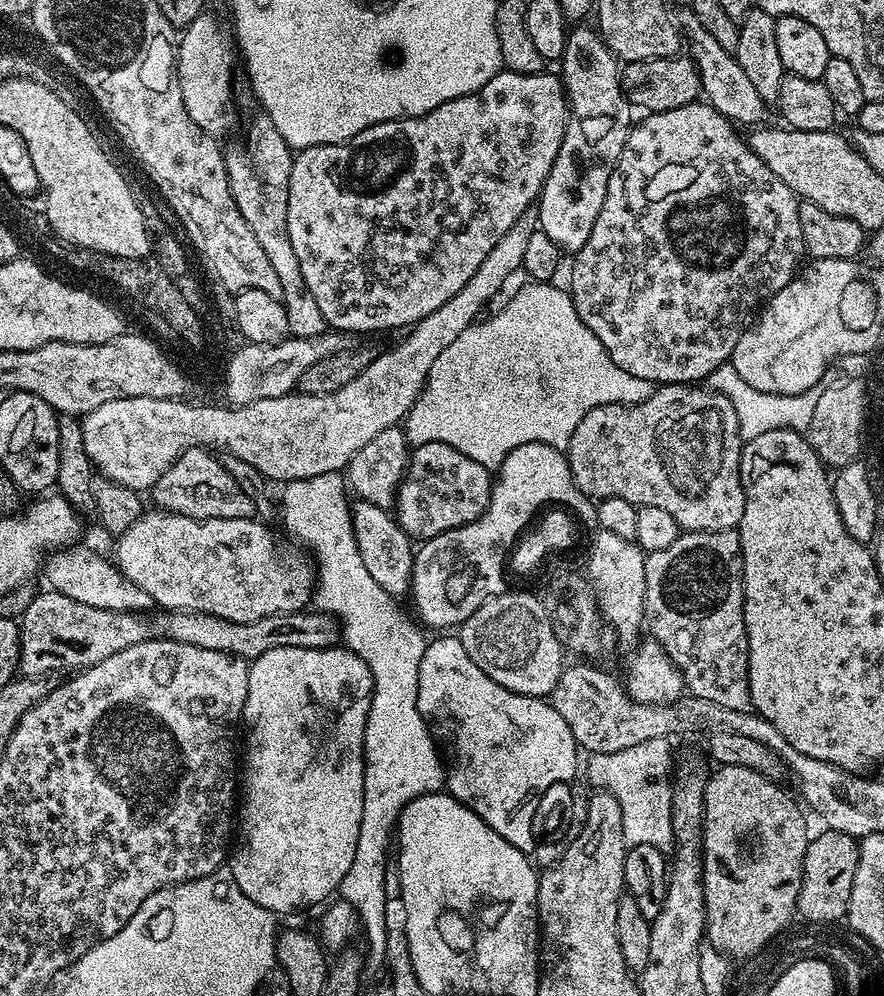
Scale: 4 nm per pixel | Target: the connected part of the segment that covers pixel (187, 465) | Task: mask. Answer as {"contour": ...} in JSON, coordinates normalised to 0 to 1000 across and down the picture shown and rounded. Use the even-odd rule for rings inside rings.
{"contour":[[[216,450],[206,455],[197,468],[192,468],[192,472],[188,472],[188,476],[183,476],[183,480],[179,480],[176,487],[170,491],[171,498],[178,511],[225,522],[282,520],[287,514],[283,500],[252,471],[248,461],[239,453],[229,450]]]}

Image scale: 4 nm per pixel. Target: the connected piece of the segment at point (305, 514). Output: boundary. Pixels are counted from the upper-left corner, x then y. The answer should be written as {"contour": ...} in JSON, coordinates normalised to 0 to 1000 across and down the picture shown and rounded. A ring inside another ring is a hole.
{"contour":[[[374,474],[373,476],[360,476],[355,480],[342,480],[340,482],[327,482],[320,487],[321,504],[319,502],[319,525],[321,530],[336,542],[339,546],[345,546],[350,550],[350,555],[357,554],[355,557],[355,566],[360,571],[360,581],[355,591],[355,606],[363,614],[372,614],[374,618],[382,620],[382,626],[387,632],[387,643],[391,650],[400,657],[408,659],[419,669],[421,680],[423,681],[423,693],[421,694],[421,704],[419,705],[419,713],[416,714],[416,724],[414,725],[414,737],[412,738],[412,804],[410,805],[410,825],[405,833],[405,845],[403,846],[403,856],[400,857],[400,865],[396,865],[396,873],[391,878],[391,882],[385,888],[382,893],[383,899],[398,909],[399,913],[407,912],[425,912],[433,913],[433,873],[437,865],[441,860],[439,850],[445,850],[446,836],[450,831],[452,816],[457,814],[458,809],[468,801],[480,798],[482,795],[497,795],[505,787],[505,771],[498,768],[498,763],[493,760],[494,744],[491,742],[490,736],[486,734],[483,725],[477,721],[477,717],[473,713],[473,671],[477,665],[477,657],[482,657],[482,649],[484,643],[482,639],[475,636],[476,628],[469,621],[464,622],[451,610],[449,603],[441,596],[437,596],[437,592],[432,592],[432,588],[428,588],[428,584],[423,584],[423,580],[419,580],[414,568],[410,568],[410,556],[405,556],[405,544],[400,544],[400,528],[398,527],[398,512],[396,509],[396,494],[391,489],[391,482],[385,474]]]}

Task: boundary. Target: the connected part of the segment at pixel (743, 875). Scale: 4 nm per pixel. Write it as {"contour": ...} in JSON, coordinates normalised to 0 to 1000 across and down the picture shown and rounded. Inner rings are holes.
{"contour":[[[825,767],[813,768],[809,772],[811,775],[807,779],[800,780],[796,788],[796,913],[799,914],[799,944],[807,952],[814,956],[847,956],[851,952],[856,952],[861,947],[872,949],[876,940],[880,939],[891,927],[896,920],[902,919],[900,907],[903,898],[907,890],[907,873],[910,872],[910,858],[914,852],[916,834],[914,827],[910,824],[911,812],[896,804],[896,799],[891,795],[886,795],[883,789],[877,783],[870,783],[868,779],[854,775],[844,769],[826,769]]]}

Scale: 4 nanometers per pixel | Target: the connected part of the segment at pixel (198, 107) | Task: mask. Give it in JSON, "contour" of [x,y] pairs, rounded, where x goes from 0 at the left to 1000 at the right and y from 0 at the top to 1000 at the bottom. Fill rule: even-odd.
{"contour":[[[229,14],[222,21],[207,29],[205,40],[201,40],[199,54],[199,73],[206,86],[206,102],[224,127],[241,135],[258,124],[258,115],[262,112],[262,63],[269,60],[269,48],[265,36],[236,14]]]}

